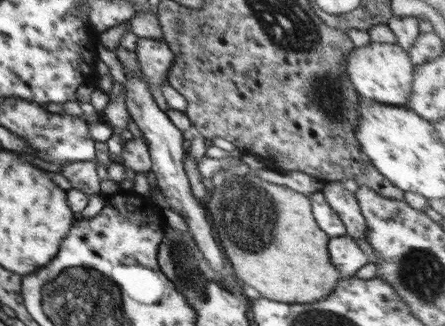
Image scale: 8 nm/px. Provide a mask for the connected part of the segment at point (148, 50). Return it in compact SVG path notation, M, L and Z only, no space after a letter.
M139 37L138 44L136 44L136 56L142 73L151 85L151 93L155 102L163 111L167 111L169 106L166 104L160 88L167 83L169 71L174 62L174 51L170 49L170 45L166 43L165 39L160 41Z

